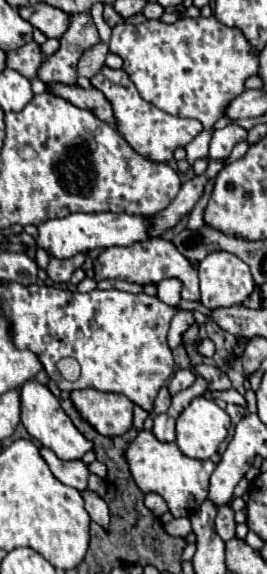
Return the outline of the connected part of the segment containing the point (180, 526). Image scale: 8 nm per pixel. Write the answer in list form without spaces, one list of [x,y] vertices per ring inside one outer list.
[[[181,517],[181,519],[173,519],[171,523],[165,525],[167,533],[169,535],[175,535],[175,537],[185,537],[191,533],[191,521],[187,517]]]

